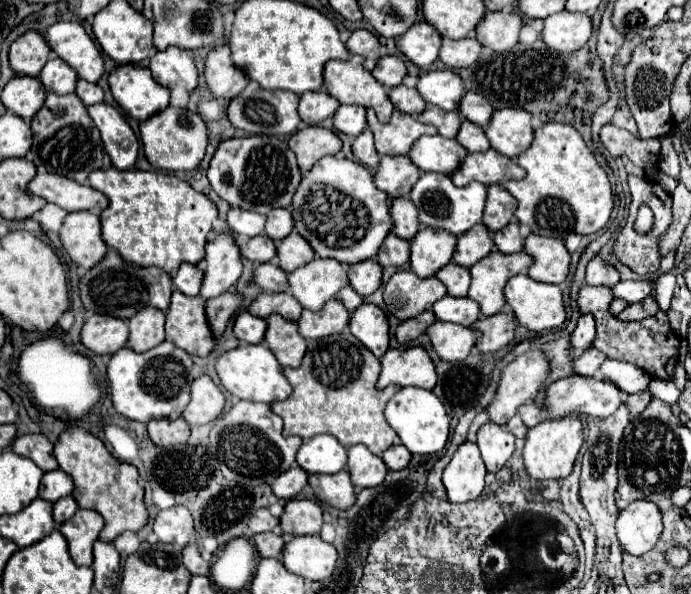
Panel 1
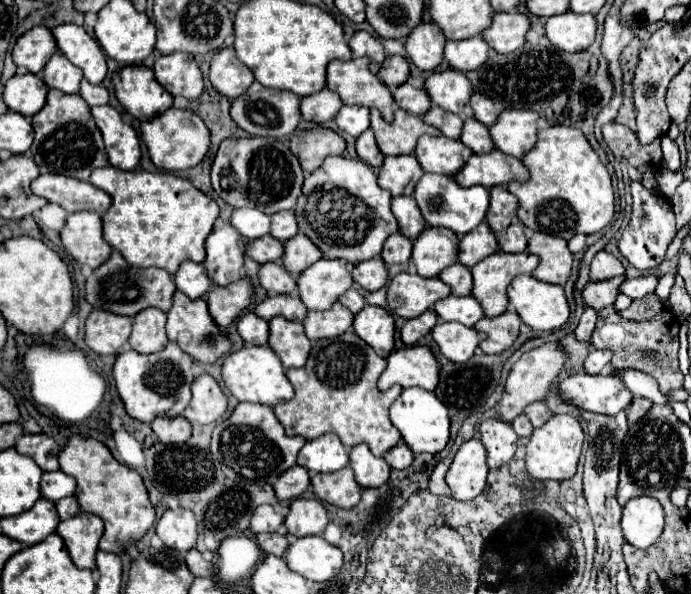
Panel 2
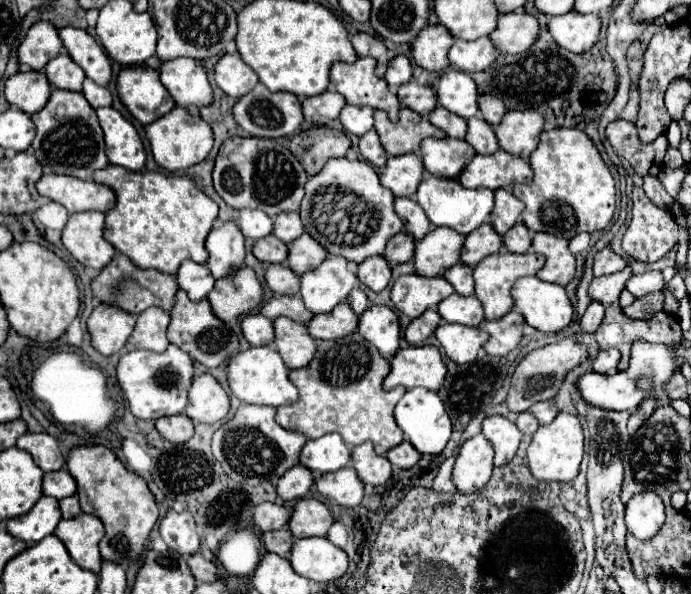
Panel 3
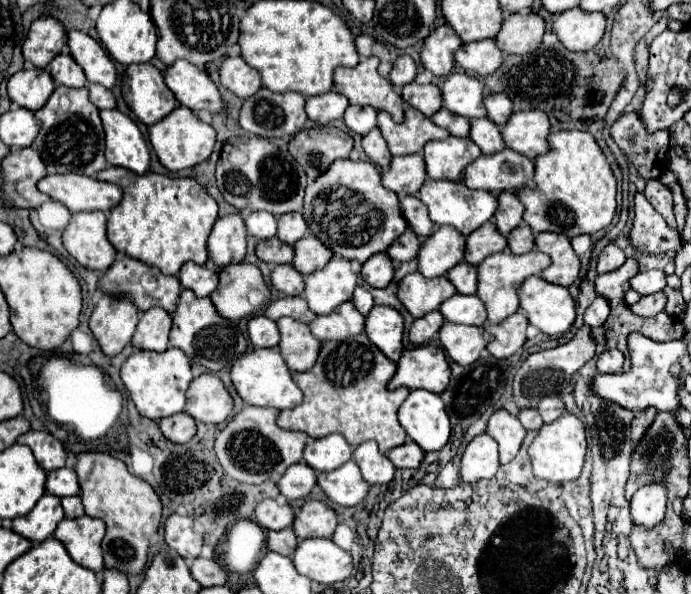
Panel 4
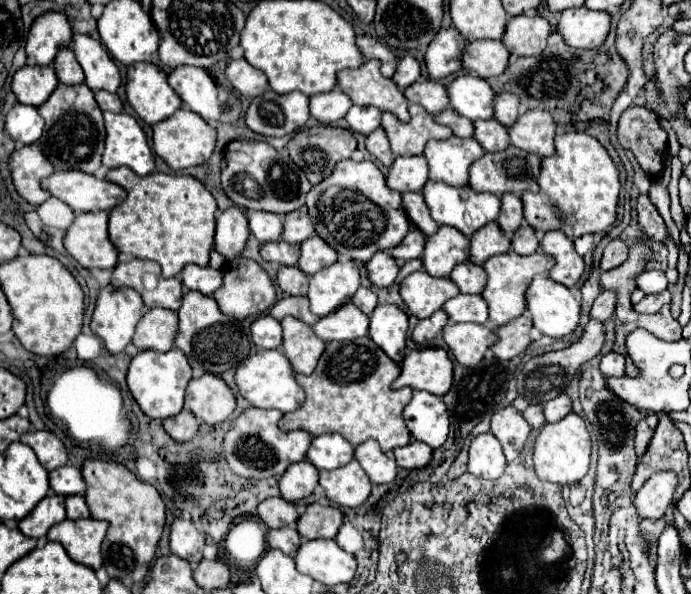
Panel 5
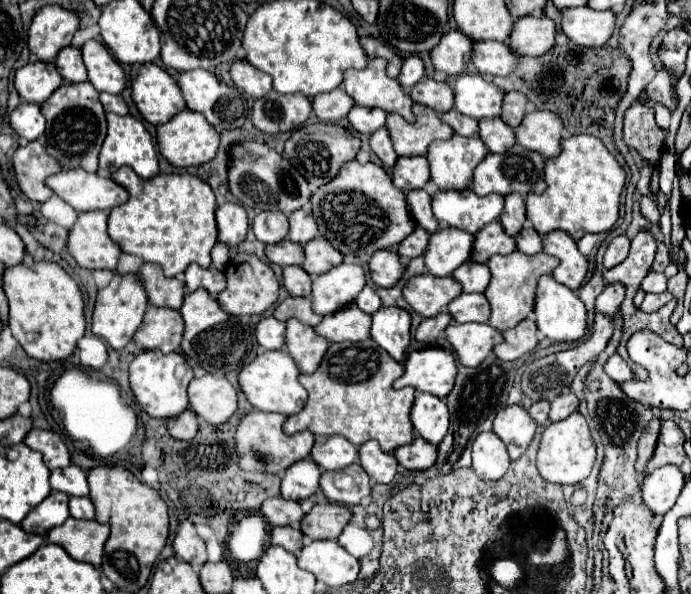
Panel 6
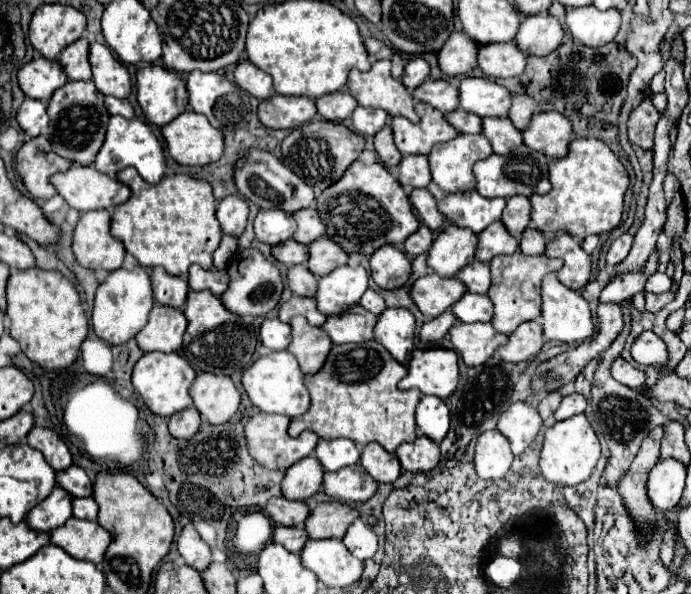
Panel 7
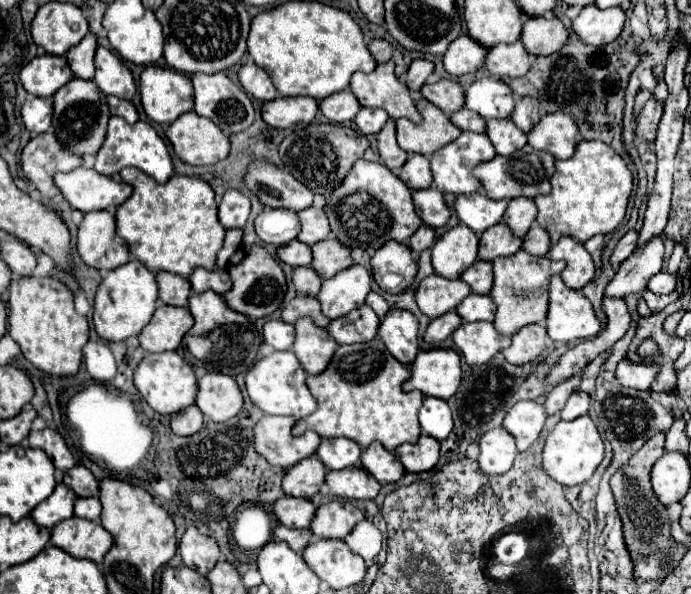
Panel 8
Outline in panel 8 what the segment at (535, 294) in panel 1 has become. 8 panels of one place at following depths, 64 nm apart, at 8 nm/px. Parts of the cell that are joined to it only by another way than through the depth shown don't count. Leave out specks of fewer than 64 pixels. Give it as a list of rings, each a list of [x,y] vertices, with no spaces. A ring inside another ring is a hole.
[[[560,276],[550,280],[550,306],[546,318],[548,336],[554,342],[586,340],[600,332],[602,324],[592,302],[578,290],[566,288]]]

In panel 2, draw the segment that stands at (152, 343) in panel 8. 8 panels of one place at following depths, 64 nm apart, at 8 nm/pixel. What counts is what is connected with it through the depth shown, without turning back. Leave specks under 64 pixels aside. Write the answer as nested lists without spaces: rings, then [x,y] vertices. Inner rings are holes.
[[[146,308],[144,312],[136,314],[128,344],[132,346],[132,350],[142,354],[160,352],[168,344],[164,326],[166,326],[166,314],[158,308]]]

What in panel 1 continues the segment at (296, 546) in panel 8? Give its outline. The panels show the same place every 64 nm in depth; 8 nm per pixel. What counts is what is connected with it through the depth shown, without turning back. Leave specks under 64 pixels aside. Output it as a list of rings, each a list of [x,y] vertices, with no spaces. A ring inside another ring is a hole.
[[[266,532],[266,534],[254,534],[252,542],[258,550],[258,554],[262,558],[280,558],[282,548],[284,548],[284,540],[282,536],[274,534],[274,532]]]

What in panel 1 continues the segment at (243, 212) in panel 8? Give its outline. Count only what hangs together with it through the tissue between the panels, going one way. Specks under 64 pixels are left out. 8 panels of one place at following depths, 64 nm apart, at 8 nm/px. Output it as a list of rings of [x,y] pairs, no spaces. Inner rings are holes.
[[[232,232],[216,234],[206,246],[204,258],[204,284],[200,290],[202,298],[218,296],[236,286],[242,274],[242,256]]]

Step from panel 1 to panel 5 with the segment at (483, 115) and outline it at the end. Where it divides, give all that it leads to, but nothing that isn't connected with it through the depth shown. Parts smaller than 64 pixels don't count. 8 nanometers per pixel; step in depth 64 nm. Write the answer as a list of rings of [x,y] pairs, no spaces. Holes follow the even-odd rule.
[[[502,92],[494,100],[494,118],[506,128],[510,128],[518,120],[518,106],[520,106],[520,98],[516,94]]]

